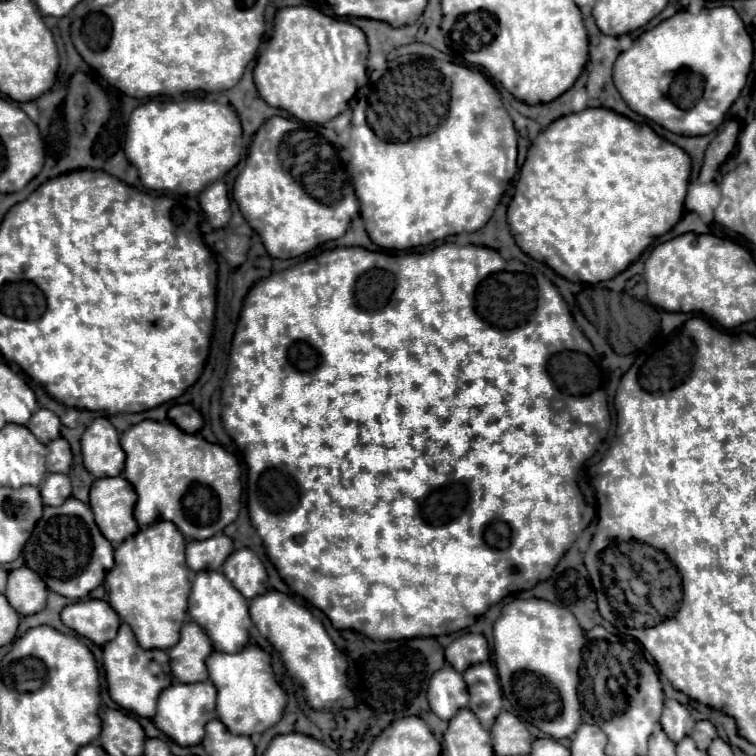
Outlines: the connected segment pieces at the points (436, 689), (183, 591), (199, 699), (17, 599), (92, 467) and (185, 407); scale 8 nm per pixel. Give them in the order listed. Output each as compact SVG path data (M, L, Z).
M444 666L432 674L426 694L430 710L442 720L450 720L460 708L468 706L466 684L462 674L452 670L452 666Z
M168 520L156 522L156 524L136 532L134 536L126 538L114 552L114 568L106 574L106 580L104 580L104 586L108 592L108 602L118 612L120 620L126 622L128 626L132 626L140 646L144 646L146 650L172 648L180 638L180 628L186 618L186 602L188 602L188 594L190 594L190 578L188 578L190 570L188 570L186 562L182 566L182 556L184 556L184 536Z
M174 682L172 686L164 688L158 698L158 710L152 722L160 732L164 732L170 740L174 740L180 746L194 746L200 744L204 738L204 726L210 720L210 714L214 714L216 708L216 688L212 682L194 682L194 684L182 684Z
M28 566L16 568L8 574L6 598L18 614L28 616L44 610L46 596L48 588L44 586L44 580L34 570L28 570Z
M94 418L82 434L82 460L96 478L120 476L124 470L124 450L116 428L108 418Z
M174 404L168 410L168 420L188 434L196 434L204 426L200 412L192 404Z

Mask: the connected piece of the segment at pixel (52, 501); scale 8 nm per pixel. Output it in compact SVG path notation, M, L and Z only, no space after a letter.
M48 474L40 486L40 494L46 506L62 506L72 494L70 478L66 474Z

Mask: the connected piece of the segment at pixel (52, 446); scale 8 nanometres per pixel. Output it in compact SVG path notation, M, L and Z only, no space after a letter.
M56 438L48 444L48 472L68 472L72 464L70 444L64 438Z

